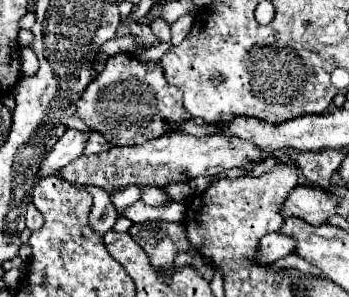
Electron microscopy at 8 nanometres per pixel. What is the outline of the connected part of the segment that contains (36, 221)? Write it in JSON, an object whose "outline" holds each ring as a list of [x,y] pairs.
{"outline":[[[33,204],[27,206],[27,228],[29,230],[37,230],[41,226],[43,226],[43,216],[39,214],[39,210]]]}

